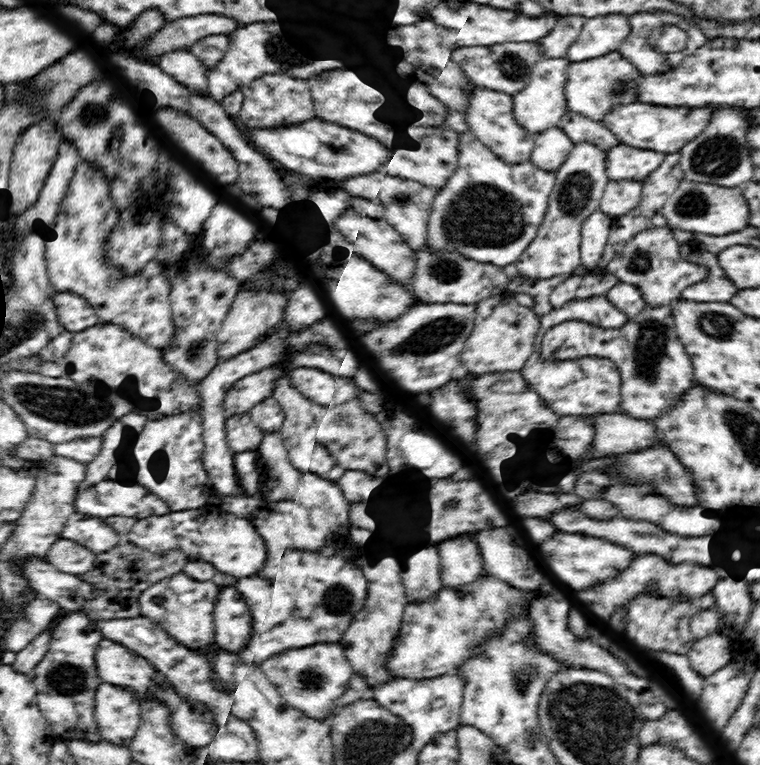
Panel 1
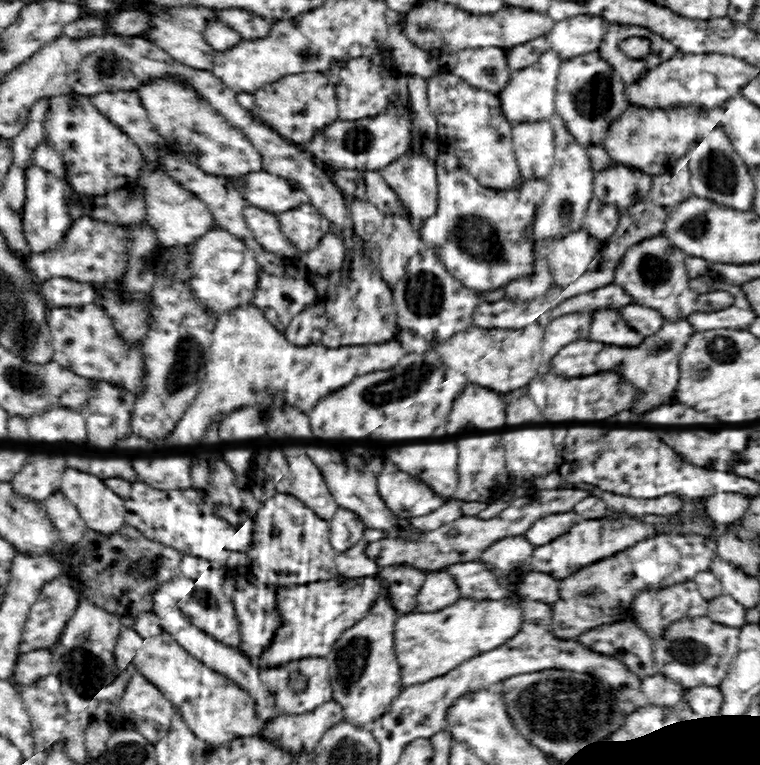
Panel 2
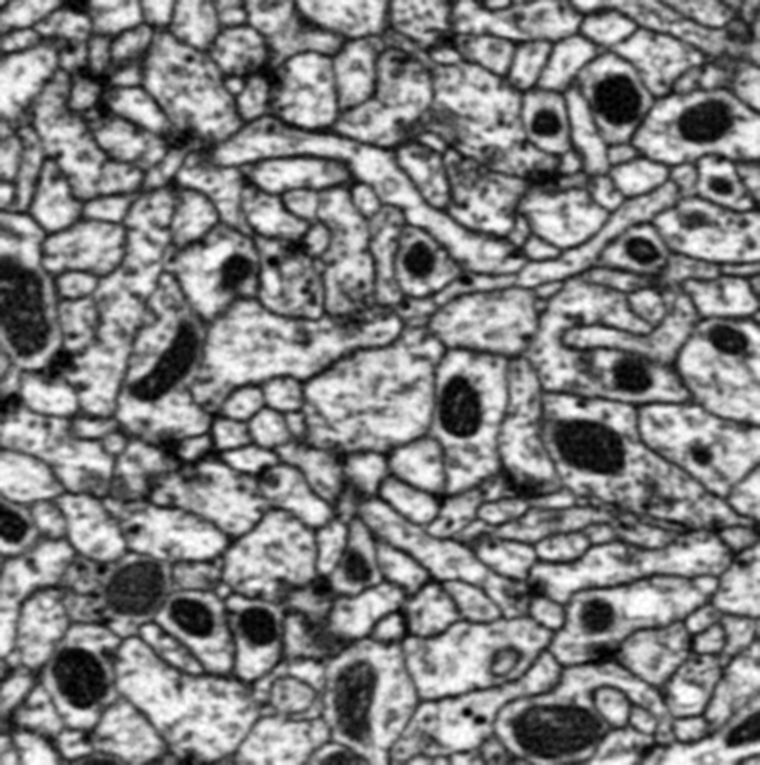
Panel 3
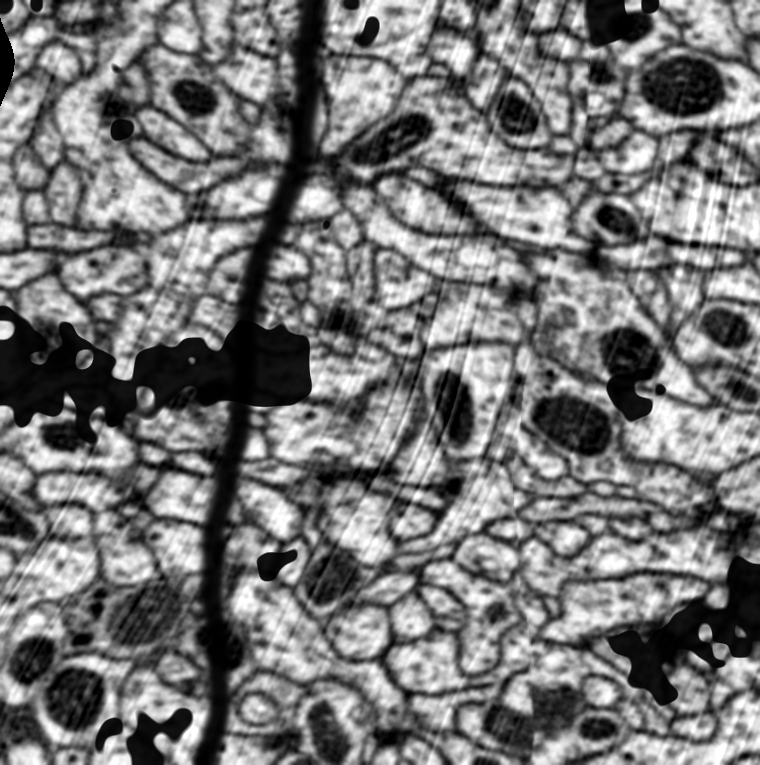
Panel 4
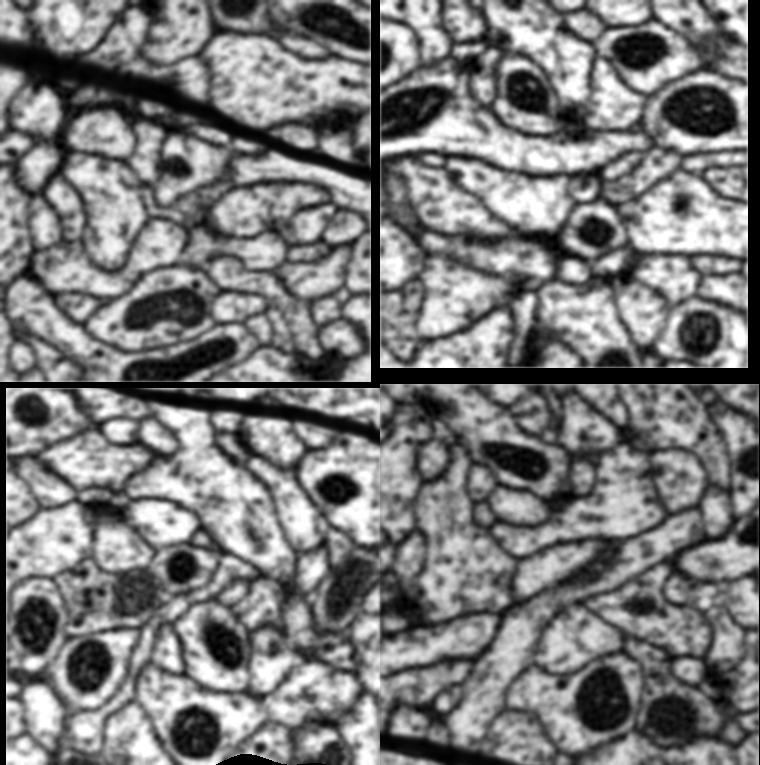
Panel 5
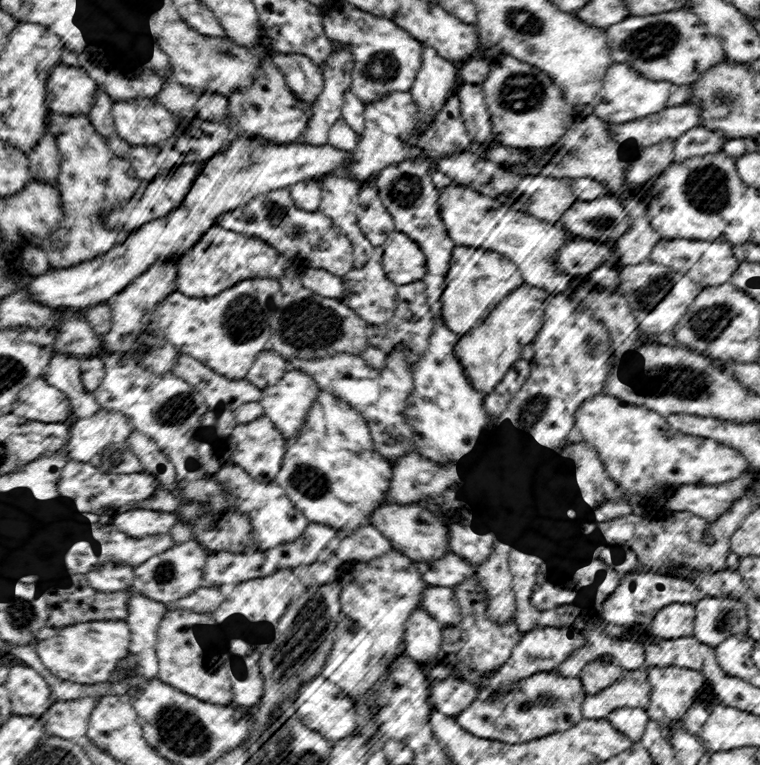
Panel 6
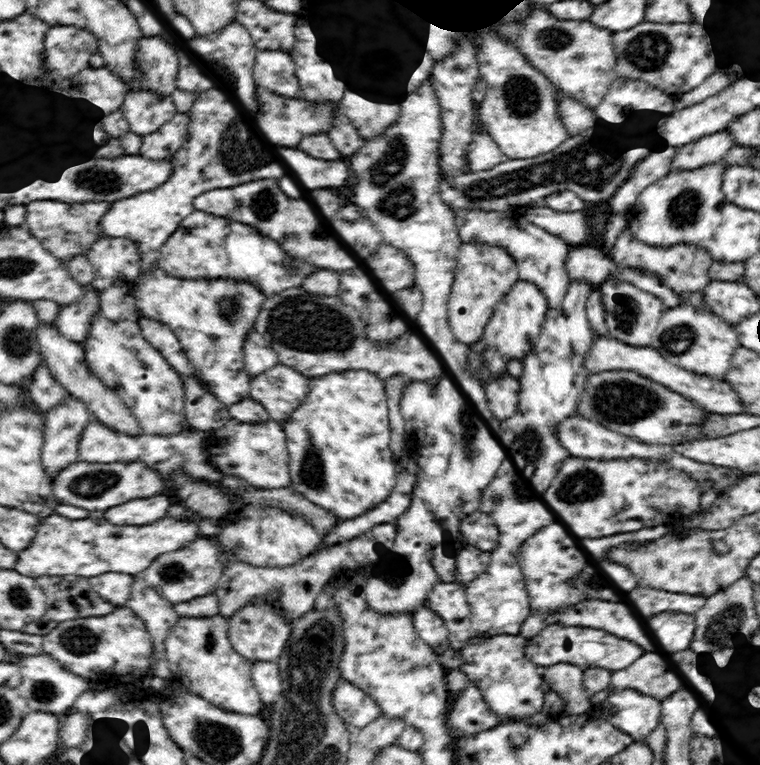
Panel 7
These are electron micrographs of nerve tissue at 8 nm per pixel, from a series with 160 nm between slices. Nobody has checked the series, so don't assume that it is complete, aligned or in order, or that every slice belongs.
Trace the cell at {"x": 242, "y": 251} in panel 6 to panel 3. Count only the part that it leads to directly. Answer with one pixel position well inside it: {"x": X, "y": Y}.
{"x": 196, "y": 214}

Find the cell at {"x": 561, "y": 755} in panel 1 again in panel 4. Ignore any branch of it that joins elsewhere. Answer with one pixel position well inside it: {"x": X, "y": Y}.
{"x": 542, "y": 687}

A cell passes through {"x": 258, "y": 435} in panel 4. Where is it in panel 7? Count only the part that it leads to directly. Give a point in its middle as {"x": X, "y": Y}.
{"x": 255, "y": 452}

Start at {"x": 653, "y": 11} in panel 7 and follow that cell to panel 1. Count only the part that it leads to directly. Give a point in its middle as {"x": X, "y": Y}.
{"x": 604, "y": 34}

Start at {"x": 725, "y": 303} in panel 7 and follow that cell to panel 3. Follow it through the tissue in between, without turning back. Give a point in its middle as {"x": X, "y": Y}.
{"x": 731, "y": 296}

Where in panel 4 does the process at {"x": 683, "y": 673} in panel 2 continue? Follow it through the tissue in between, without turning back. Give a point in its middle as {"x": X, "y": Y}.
{"x": 688, "y": 691}

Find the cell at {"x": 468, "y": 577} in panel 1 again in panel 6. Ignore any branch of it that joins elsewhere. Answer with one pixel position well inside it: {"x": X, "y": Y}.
{"x": 423, "y": 634}

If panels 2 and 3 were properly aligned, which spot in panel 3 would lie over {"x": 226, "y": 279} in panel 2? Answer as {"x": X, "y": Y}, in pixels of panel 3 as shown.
{"x": 223, "y": 258}

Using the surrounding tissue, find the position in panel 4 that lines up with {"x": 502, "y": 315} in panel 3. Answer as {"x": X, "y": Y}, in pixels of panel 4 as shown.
{"x": 491, "y": 321}

